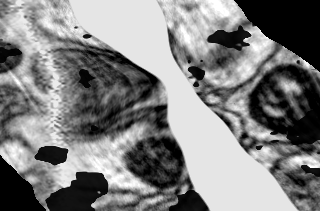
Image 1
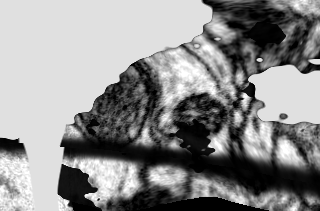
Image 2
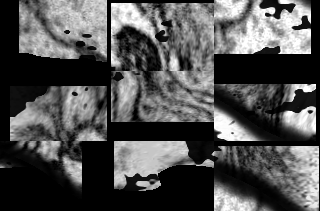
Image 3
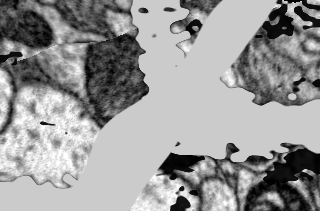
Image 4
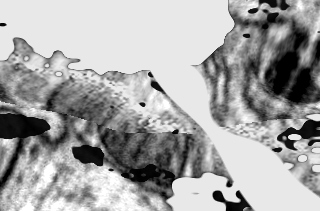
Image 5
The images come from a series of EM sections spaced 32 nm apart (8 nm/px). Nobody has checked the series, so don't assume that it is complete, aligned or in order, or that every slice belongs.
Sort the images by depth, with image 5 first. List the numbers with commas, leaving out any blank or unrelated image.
5, 2, 1, 3, 4

